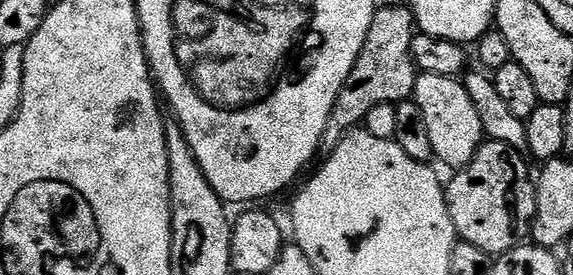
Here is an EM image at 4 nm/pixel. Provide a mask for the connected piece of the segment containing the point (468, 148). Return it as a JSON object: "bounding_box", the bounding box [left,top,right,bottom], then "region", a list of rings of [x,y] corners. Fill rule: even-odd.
{"bounding_box":[412,74,483,170],"region":[[[439,74],[418,75],[417,84],[413,87],[412,99],[417,101],[427,126],[427,138],[431,138],[433,155],[439,161],[450,164],[450,169],[460,170],[473,161],[477,147],[483,143],[483,133],[475,102],[467,94],[460,79]]]}

